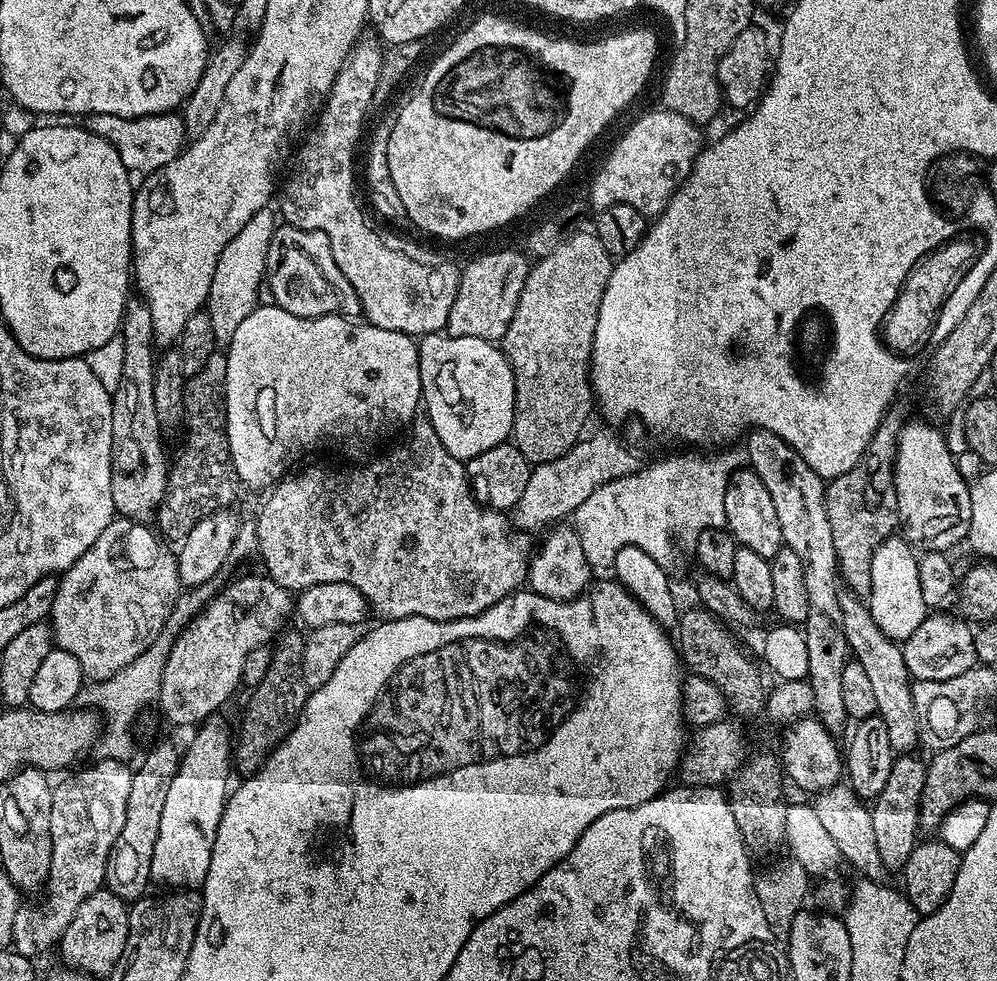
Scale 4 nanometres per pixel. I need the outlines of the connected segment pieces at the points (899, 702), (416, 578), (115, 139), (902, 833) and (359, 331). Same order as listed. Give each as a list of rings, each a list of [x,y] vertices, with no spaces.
[[[842,590],[838,593],[838,606],[842,606],[842,626],[846,630],[848,651],[855,660],[862,662],[862,670],[866,670],[866,675],[870,677],[880,721],[889,730],[917,727],[918,717],[912,697],[913,681],[903,660],[901,645],[895,640],[886,638],[886,634],[878,630],[878,624],[874,622],[867,603],[861,597]]]
[[[426,418],[413,419],[408,430],[408,437],[397,448],[390,449],[385,456],[380,456],[377,460],[362,465],[361,468],[308,468],[297,476],[285,475],[267,493],[268,501],[261,506],[260,513],[256,516],[256,544],[260,547],[260,560],[264,563],[263,571],[279,588],[299,594],[302,589],[318,586],[322,582],[346,582],[364,595],[364,601],[367,602],[373,617],[381,616],[381,621],[387,622],[415,616],[431,620],[470,618],[482,614],[502,598],[511,596],[513,592],[519,592],[525,587],[530,559],[528,540],[523,536],[525,533],[520,530],[508,532],[509,517],[503,511],[489,508],[476,499],[465,461],[454,458],[454,454],[450,454],[450,450],[442,446],[430,421]]]
[[[177,113],[162,115],[139,116],[138,118],[121,118],[114,114],[90,114],[85,117],[84,126],[89,132],[98,134],[114,146],[122,164],[129,173],[145,176],[154,170],[166,166],[167,162],[174,162],[185,147],[188,135],[184,120]]]
[[[897,755],[892,762],[890,778],[886,786],[871,801],[870,811],[874,822],[874,839],[878,845],[878,855],[882,866],[889,872],[899,873],[906,866],[906,858],[916,849],[921,835],[920,799],[922,786],[926,786],[926,764],[916,756]]]
[[[261,303],[239,323],[238,330],[235,330],[233,340],[226,349],[228,358],[226,378],[224,379],[226,434],[228,435],[228,449],[232,455],[232,465],[236,471],[236,479],[241,485],[249,484],[252,488],[271,489],[291,469],[288,467],[299,456],[314,451],[319,444],[324,444],[327,440],[360,440],[363,436],[374,435],[379,428],[384,428],[387,424],[405,423],[404,425],[407,425],[417,415],[416,407],[419,409],[422,404],[420,349],[413,337],[398,330],[382,330],[382,326],[374,326],[367,322],[353,322],[342,316],[316,316],[312,320],[307,320],[305,316],[295,316],[286,310],[277,308],[275,303],[267,303]]]

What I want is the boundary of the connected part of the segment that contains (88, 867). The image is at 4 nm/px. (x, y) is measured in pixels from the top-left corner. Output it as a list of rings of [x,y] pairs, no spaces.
[[[100,758],[95,762],[97,764],[92,764],[81,772],[73,771],[69,780],[62,781],[60,785],[57,783],[52,789],[50,838],[53,840],[53,856],[50,858],[48,880],[42,889],[44,905],[28,920],[28,932],[40,948],[55,949],[66,926],[70,926],[74,914],[78,914],[78,906],[82,906],[82,902],[86,902],[90,894],[105,887],[106,862],[110,858],[114,842],[118,842],[118,833],[122,831],[122,825],[126,822],[126,798],[130,798],[133,769],[123,760]]]

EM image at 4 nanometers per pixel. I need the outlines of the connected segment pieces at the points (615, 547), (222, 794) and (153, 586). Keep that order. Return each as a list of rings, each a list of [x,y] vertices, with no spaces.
[[[732,450],[721,451],[724,452],[721,456],[709,460],[700,456],[674,456],[598,486],[574,514],[574,529],[590,568],[607,569],[618,550],[635,547],[650,554],[658,566],[672,570],[687,548],[695,549],[696,539],[704,530],[724,528],[728,482],[746,460],[743,451],[728,451]]]
[[[216,714],[209,716],[195,729],[196,734],[183,749],[179,768],[166,790],[151,874],[155,883],[168,888],[199,887],[209,870],[218,822],[230,792],[228,778],[232,775],[232,738],[220,718]]]
[[[132,522],[127,525],[128,529],[121,534],[116,540],[115,527],[102,530],[100,537],[96,539],[94,544],[70,567],[62,573],[56,585],[56,593],[54,594],[54,604],[52,606],[52,615],[50,617],[50,627],[52,630],[52,638],[57,649],[68,651],[78,660],[78,666],[81,667],[83,675],[89,681],[99,682],[108,680],[114,674],[118,674],[118,670],[122,670],[130,662],[134,662],[134,658],[138,658],[138,654],[142,654],[152,645],[158,638],[158,634],[162,630],[162,626],[166,626],[173,619],[172,607],[176,604],[176,599],[182,593],[182,585],[180,583],[180,575],[178,574],[178,562],[176,561],[176,552],[168,549],[169,545],[155,531],[154,533],[148,529],[149,525],[144,522]]]

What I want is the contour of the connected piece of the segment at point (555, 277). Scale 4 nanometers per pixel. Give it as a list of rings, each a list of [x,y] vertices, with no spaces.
[[[573,231],[560,241],[557,248],[531,265],[518,298],[518,310],[506,330],[502,347],[514,370],[516,401],[511,439],[529,464],[545,464],[566,454],[581,439],[584,423],[594,412],[594,397],[590,379],[594,326],[598,322],[598,306],[612,273],[613,256],[591,231]]]

